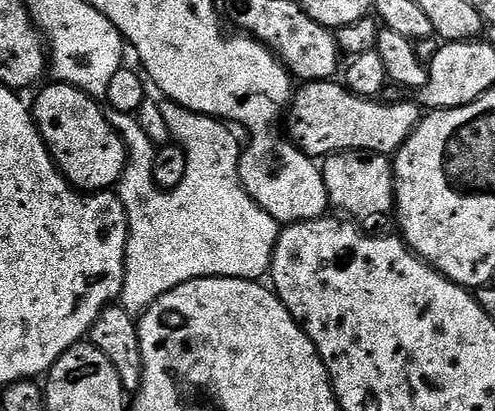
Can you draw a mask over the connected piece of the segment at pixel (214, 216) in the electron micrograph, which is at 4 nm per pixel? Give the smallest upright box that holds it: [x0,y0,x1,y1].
[104,102,282,317]

